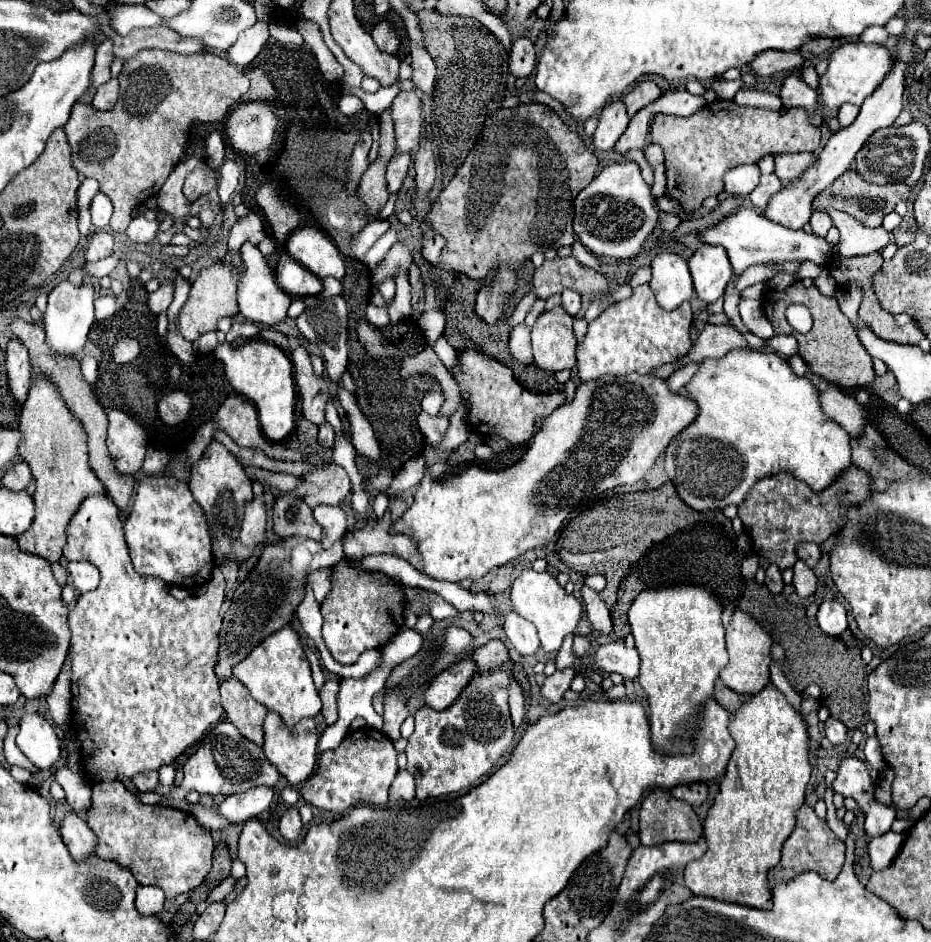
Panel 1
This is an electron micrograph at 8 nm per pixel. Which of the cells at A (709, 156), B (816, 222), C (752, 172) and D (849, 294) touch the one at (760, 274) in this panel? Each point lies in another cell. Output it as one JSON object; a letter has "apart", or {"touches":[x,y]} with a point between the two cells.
{"A":"apart","B":"apart","C":"apart","D":"apart"}

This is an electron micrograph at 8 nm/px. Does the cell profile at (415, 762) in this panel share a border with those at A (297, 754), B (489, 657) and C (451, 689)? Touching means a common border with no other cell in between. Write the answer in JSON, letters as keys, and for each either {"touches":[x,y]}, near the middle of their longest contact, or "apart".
{"A":"apart","B":{"touches":[493,669]},"C":{"touches":[454,700]}}

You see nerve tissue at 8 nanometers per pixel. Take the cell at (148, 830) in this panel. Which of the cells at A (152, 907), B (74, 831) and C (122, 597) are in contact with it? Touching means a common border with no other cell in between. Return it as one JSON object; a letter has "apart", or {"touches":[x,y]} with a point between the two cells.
{"A":{"touches":[153,885]},"B":{"touches":[94,835]},"C":{"touches":[107,780]}}

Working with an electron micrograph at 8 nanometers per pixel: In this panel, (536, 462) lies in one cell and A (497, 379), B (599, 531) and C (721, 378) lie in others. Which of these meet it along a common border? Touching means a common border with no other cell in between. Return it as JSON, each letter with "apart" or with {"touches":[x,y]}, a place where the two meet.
{"A":{"touches":[542,420]},"B":{"touches":[559,531]},"C":{"touches":[689,423]}}

